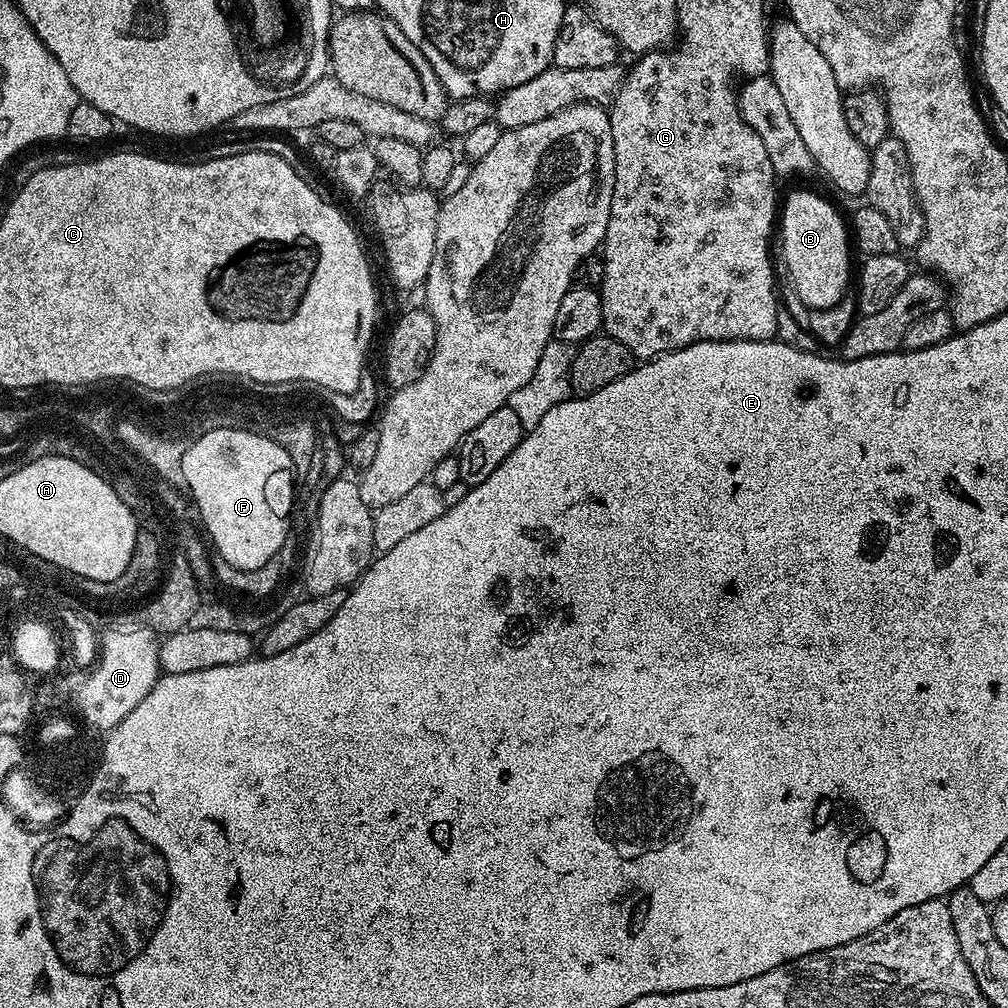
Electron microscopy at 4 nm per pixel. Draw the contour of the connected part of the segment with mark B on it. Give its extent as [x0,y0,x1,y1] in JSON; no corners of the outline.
[778,192,854,308]

